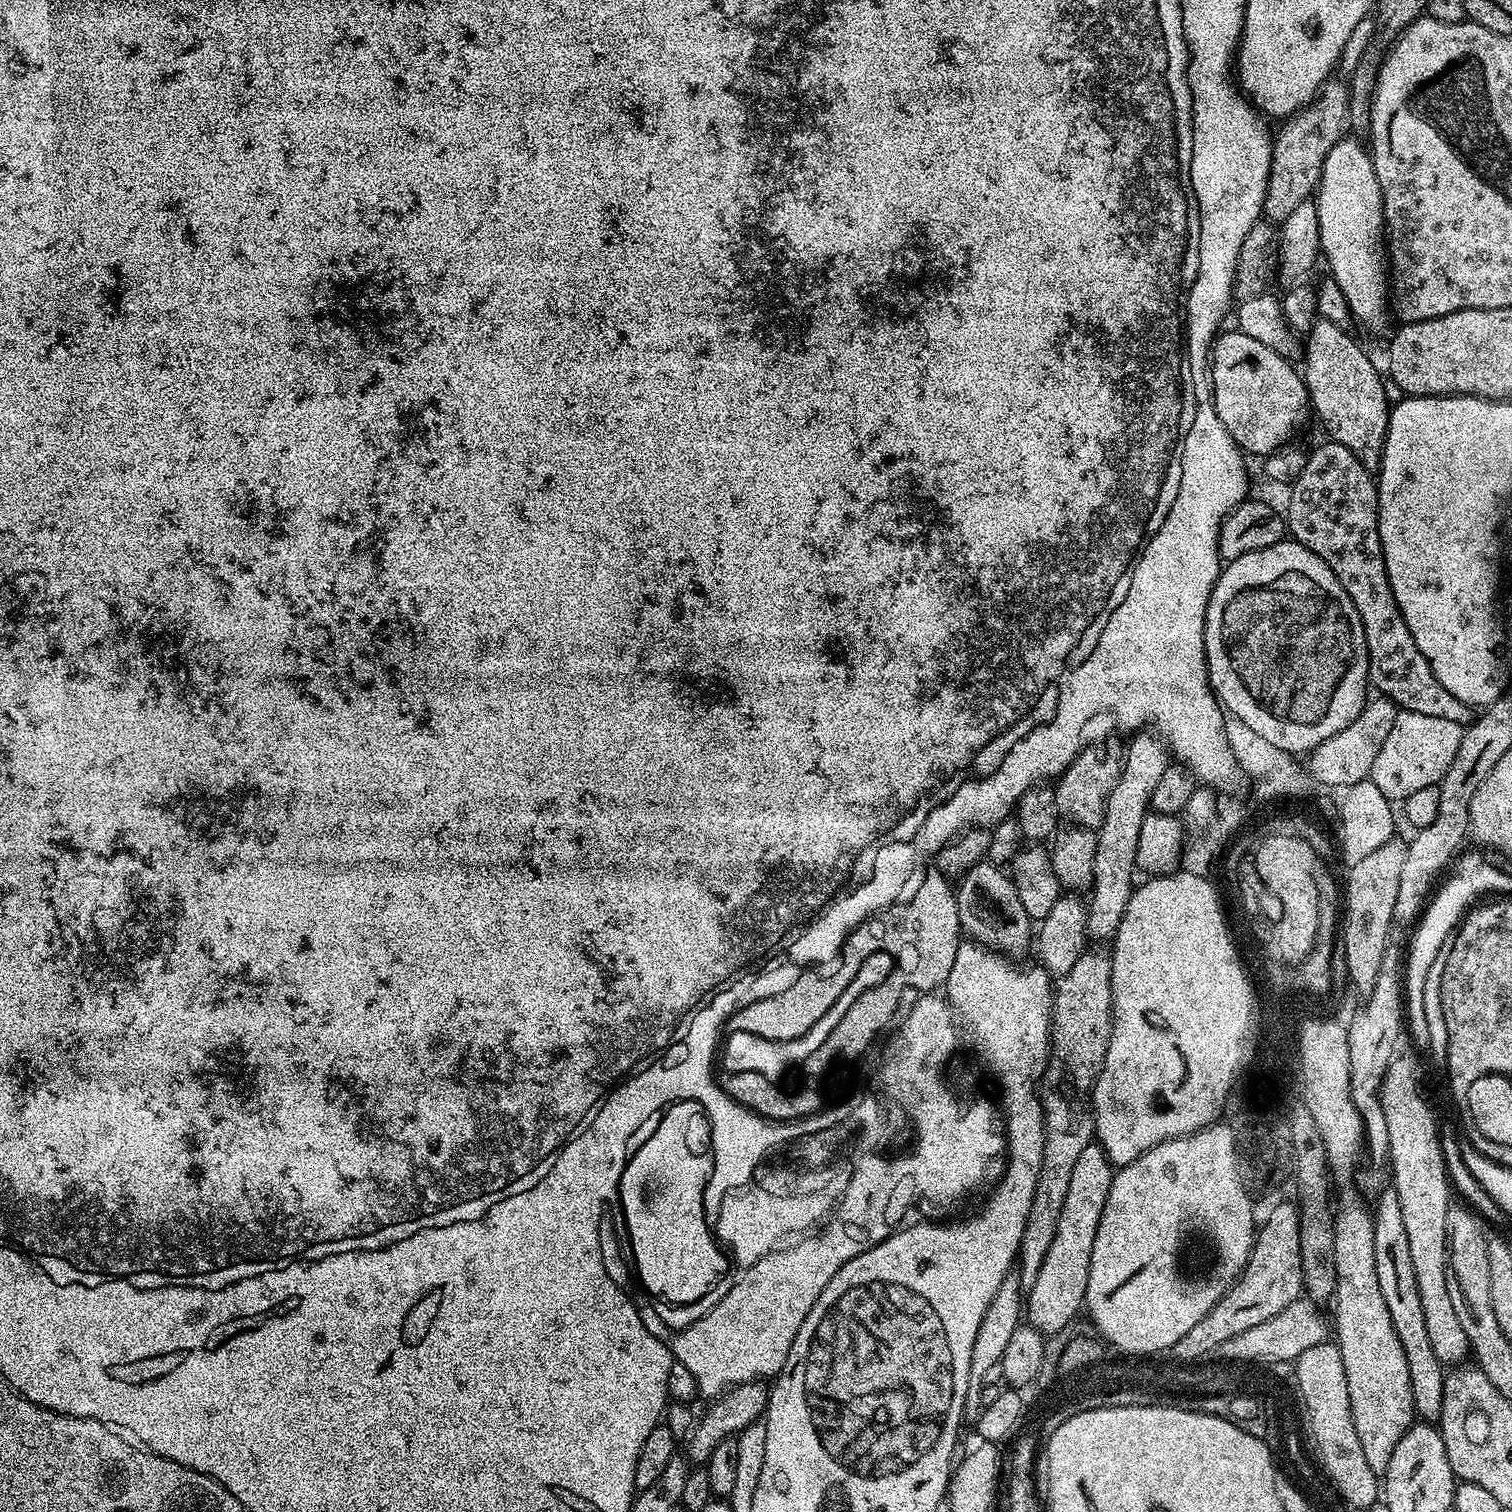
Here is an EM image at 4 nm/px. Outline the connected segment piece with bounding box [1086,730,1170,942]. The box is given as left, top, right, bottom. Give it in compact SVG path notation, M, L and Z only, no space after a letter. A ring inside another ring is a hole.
M1140 730L1126 744L1122 756L1120 777L1110 790L1110 798L1106 802L1106 818L1102 818L1102 826L1095 829L1097 849L1094 850L1092 901L1088 900L1087 935L1094 941L1111 941L1122 922L1122 914L1126 914L1126 906L1134 891L1132 875L1137 875L1136 855L1138 854L1138 834L1142 830L1142 818L1146 818L1152 808L1152 795L1162 782L1162 774L1166 774L1170 763L1168 745L1152 730Z

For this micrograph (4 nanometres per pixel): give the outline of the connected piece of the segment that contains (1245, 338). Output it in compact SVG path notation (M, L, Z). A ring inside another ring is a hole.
M1231 331L1217 335L1210 356L1214 410L1241 450L1267 458L1289 443L1288 435L1299 420L1310 416L1308 387L1287 358L1270 350L1270 346L1262 346L1250 334Z

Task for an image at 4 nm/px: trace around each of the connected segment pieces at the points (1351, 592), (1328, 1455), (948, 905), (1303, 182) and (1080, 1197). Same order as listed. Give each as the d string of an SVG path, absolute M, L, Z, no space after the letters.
M1331 442L1323 443L1313 452L1311 450L1307 453L1305 468L1290 485L1292 493L1288 496L1286 528L1291 539L1306 546L1314 554L1318 554L1318 558L1322 558L1326 566L1334 570L1334 578L1342 582L1342 590L1346 590L1350 602L1354 602L1354 610L1358 610L1358 618L1362 622L1362 630L1366 638L1369 685L1381 697L1392 700L1397 709L1413 711L1414 714L1426 714L1427 717L1446 718L1447 721L1463 726L1471 724L1474 719L1473 705L1454 698L1454 694L1450 694L1450 690L1446 690L1442 682L1434 678L1428 660L1422 654L1422 650L1418 650L1414 636L1410 634L1402 618L1398 602L1394 602L1378 530L1378 506L1372 504L1372 495L1376 492L1373 473L1368 472L1366 466L1362 466L1362 462L1358 462L1358 458L1354 458L1354 454L1346 450L1346 446Z
M1323 1342L1312 1346L1300 1355L1300 1383L1304 1385L1312 1428L1323 1455L1324 1476L1337 1486L1336 1494L1352 1508L1371 1509L1382 1492L1378 1474L1370 1470L1362 1455L1362 1442L1358 1442L1358 1430L1354 1430L1354 1418L1350 1414L1350 1390L1346 1386L1346 1370L1342 1366L1340 1345Z
M930 872L920 886L924 890L932 891L925 894L918 890L909 904L893 905L881 916L871 917L868 928L920 928L920 944L916 944L916 948L900 948L896 956L900 956L900 961L909 966L914 966L915 989L919 993L931 993L947 983L958 946L962 943L962 933L953 885L950 886L940 873Z
M1337 78L1329 79L1320 89L1315 100L1299 114L1291 117L1272 142L1272 169L1268 175L1268 189L1264 199L1265 217L1282 222L1290 218L1290 213L1315 193L1320 182L1320 171L1326 154L1345 135L1344 127L1349 127L1348 94L1349 85Z
M1099 1143L1088 1144L1070 1173L1070 1186L1058 1214L1054 1238L1040 1263L1034 1286L1026 1292L1026 1320L1039 1332L1063 1333L1070 1321L1081 1315L1086 1278L1090 1276L1090 1250L1094 1250L1094 1234L1098 1234L1098 1222L1106 1206L1106 1194L1110 1194L1113 1175L1114 1165Z

